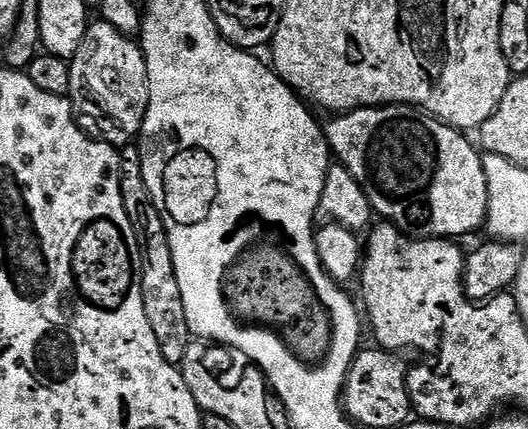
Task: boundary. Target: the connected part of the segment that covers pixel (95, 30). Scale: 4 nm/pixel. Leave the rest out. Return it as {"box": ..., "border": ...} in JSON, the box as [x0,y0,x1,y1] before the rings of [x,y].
{"box":[69,21,149,145],"border":[[[91,21],[87,24],[85,37],[81,37],[81,45],[77,53],[70,59],[71,90],[69,98],[77,108],[80,116],[88,115],[95,119],[100,127],[102,138],[112,145],[127,145],[138,140],[139,131],[145,121],[145,113],[149,105],[149,85],[147,84],[147,62],[143,56],[142,46],[132,36],[121,33],[113,25],[102,21]]]}

